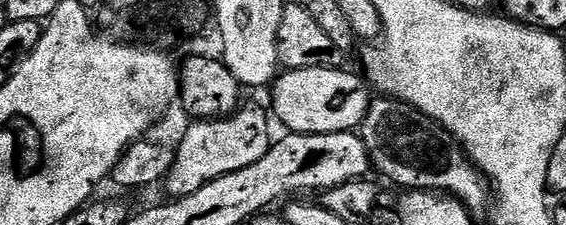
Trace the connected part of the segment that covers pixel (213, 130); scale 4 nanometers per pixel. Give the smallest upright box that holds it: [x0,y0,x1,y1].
[164,108,272,198]

